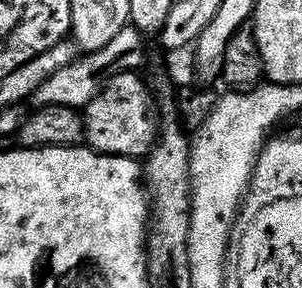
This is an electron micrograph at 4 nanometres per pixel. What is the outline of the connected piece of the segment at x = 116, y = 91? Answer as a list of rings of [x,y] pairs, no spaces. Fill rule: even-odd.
[[[136,73],[120,74],[83,108],[85,136],[88,145],[100,154],[122,154],[125,158],[140,159],[148,155],[157,141],[159,110],[150,87],[137,79]]]

